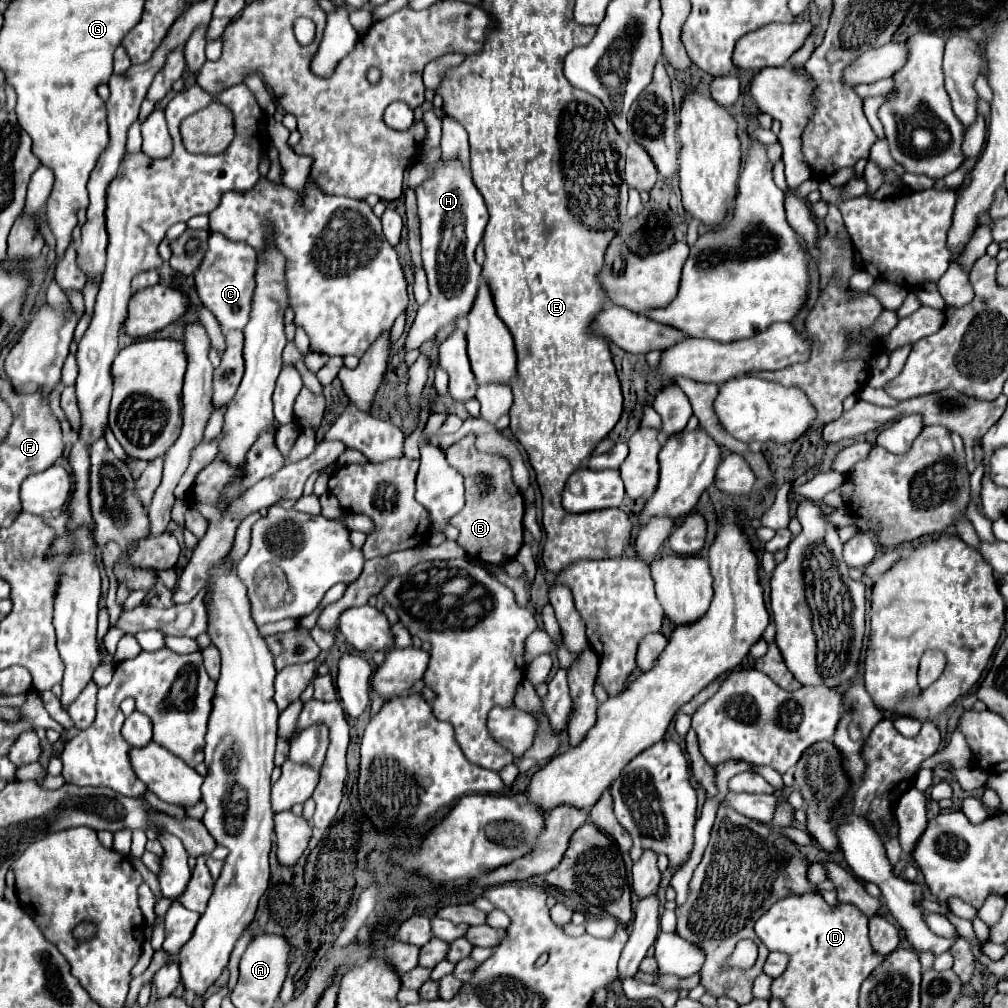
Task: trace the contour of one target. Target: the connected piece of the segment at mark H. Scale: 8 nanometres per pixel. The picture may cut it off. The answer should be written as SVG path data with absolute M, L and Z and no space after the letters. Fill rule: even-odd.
M438 159L432 167L432 177L416 187L420 235L422 235L422 263L428 275L430 299L420 305L412 329L406 339L406 349L416 349L432 339L438 327L468 315L478 291L482 267L474 261L474 249L482 239L488 223L488 211L482 195L472 183L470 171L460 159Z

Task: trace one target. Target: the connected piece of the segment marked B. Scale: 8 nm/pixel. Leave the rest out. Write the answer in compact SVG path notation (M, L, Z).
M468 435L450 445L446 449L446 459L464 475L466 485L466 505L450 521L460 529L458 545L468 553L468 557L486 565L504 565L506 561L512 561L522 547L524 499L512 479L510 461L502 455L480 451L476 447L476 435Z

